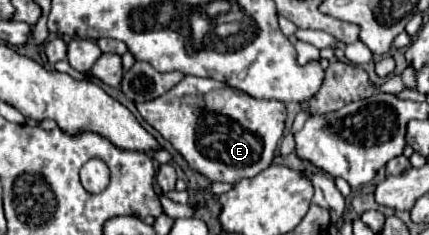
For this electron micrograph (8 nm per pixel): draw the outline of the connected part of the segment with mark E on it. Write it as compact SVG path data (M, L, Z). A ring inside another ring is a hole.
M184 77L174 89L164 93L162 97L146 103L136 103L142 119L152 125L184 159L186 163L212 183L236 183L246 177L254 177L260 171L268 169L276 155L276 145L284 131L286 121L286 107L284 103L270 99L254 99L244 91L230 89L226 83L216 79L202 79L202 77Z

